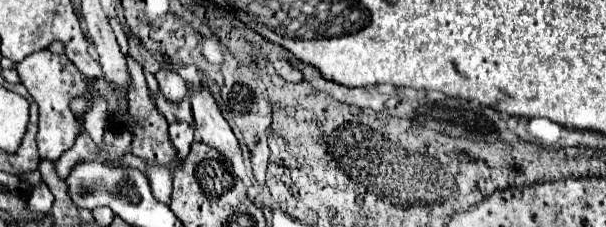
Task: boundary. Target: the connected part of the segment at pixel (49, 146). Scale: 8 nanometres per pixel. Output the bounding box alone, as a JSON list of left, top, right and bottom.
[17,49,87,163]

